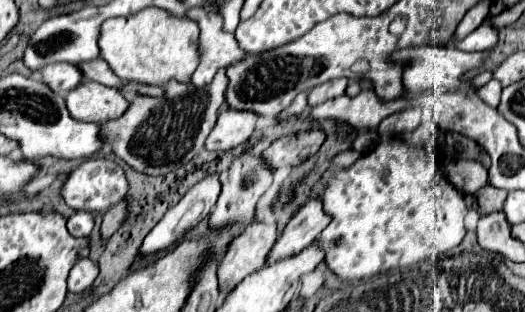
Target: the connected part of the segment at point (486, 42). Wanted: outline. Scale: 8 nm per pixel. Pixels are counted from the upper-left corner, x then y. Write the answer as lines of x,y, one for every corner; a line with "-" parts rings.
484,21
476,31
472,31
472,33
466,35
464,39
450,37
444,45
452,45
454,49
474,53
474,51
492,49
492,45
496,45
496,37
498,37
498,31
496,31
488,21

